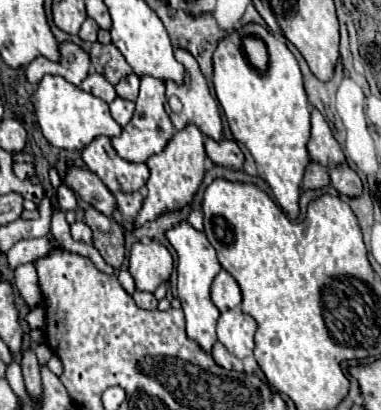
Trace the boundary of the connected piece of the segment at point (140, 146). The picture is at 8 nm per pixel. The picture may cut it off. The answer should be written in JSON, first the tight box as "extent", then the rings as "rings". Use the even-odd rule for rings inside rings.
{"extent":[111,76,175,162],"rings":[[[141,76],[141,90],[137,98],[137,108],[129,124],[123,128],[123,132],[115,138],[111,138],[111,144],[115,152],[129,162],[145,162],[149,156],[159,154],[163,146],[167,146],[167,138],[175,132],[175,126],[171,124],[167,112],[165,112],[165,84],[153,76]]]}

